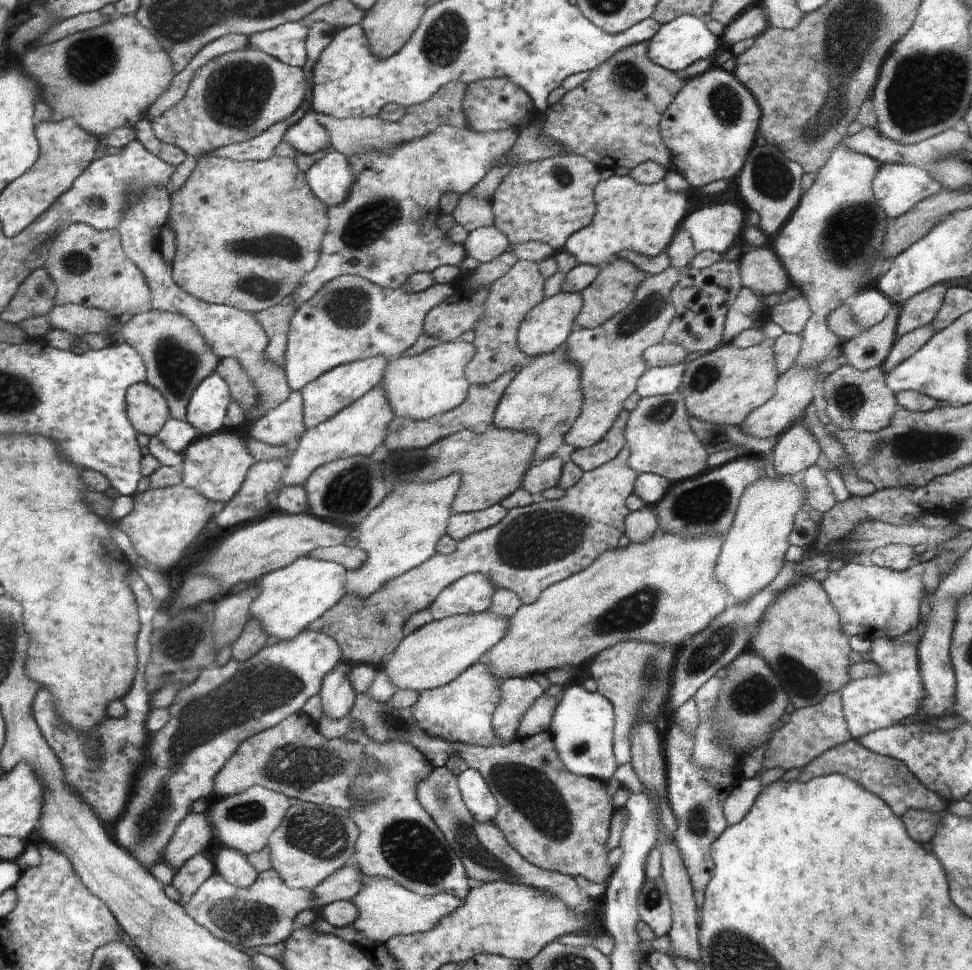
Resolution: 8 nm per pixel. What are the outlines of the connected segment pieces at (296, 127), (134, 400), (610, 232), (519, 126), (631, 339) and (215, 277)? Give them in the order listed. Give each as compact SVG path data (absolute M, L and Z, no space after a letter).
M308 108L306 114L284 133L283 140L300 154L312 155L329 146L329 134L317 119L317 113Z
M138 383L130 387L127 421L138 432L158 436L173 416L167 396L152 383Z
M608 173L604 182L598 182L595 190L596 216L592 222L567 239L564 247L579 263L601 268L623 250L653 257L659 255L670 244L678 226L686 216L688 200L686 194L671 191L664 180L644 184L632 175Z
M508 77L487 78L467 85L466 95L463 98L463 113L467 117L468 129L477 133L508 129L520 132L535 122L536 107L532 96L525 88Z
M668 267L661 273L648 276L637 289L632 304L602 327L582 329L571 332L566 342L567 355L581 368L581 385L585 396L582 412L564 442L576 449L591 447L607 434L618 418L624 401L634 391L638 391L638 382L648 369L644 352L648 347L666 340L666 330L675 316L675 305L671 292L679 280L679 271Z
M206 155L199 160L190 180L173 196L170 224L176 231L177 248L173 259L175 281L194 296L205 301L221 305L230 305L251 313L266 311L267 308L284 304L292 298L292 294L301 286L303 277L314 271L319 264L321 245L329 230L329 216L327 204L320 200L309 187L305 179L305 172L298 169L295 161L272 155L265 161L237 161L230 157Z

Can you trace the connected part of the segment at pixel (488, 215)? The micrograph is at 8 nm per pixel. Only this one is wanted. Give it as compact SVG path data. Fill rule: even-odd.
M471 193L460 194L459 203L451 215L468 232L495 224L492 200L477 198Z

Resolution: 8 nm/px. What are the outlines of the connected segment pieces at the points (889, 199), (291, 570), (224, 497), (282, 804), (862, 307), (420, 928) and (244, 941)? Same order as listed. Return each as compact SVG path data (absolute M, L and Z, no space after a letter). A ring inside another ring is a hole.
M910 164L880 165L880 172L874 180L875 196L890 220L908 212L911 208L914 208L916 203L927 199L942 188L942 184L933 180L928 172Z
M311 554L296 559L287 567L272 571L259 579L256 586L261 590L251 604L251 618L261 622L272 640L294 639L300 632L332 607L339 604L347 594L347 568L336 561L320 560Z
M222 430L215 435L202 436L193 442L183 454L183 485L198 489L214 502L229 503L242 490L250 472L256 464L248 450L248 441L230 430Z
M258 785L236 796L215 798L208 811L215 818L215 833L219 844L237 848L247 855L262 851L267 847L271 834L282 824L291 806L289 799L284 793Z
M875 286L857 294L848 303L853 319L866 329L886 318L893 305L893 302Z
M368 877L361 882L361 891L351 900L358 909L358 918L352 926L367 939L386 943L396 935L413 935L432 931L448 915L452 915L463 906L459 897L440 893L434 896L422 896L404 888L392 879Z
M270 868L257 874L257 879L248 887L240 888L240 885L232 884L222 873L214 873L203 887L193 896L193 899L185 908L187 911L206 928L209 928L217 937L228 941L240 948L248 948L248 952L252 948L258 946L272 946L278 942L285 940L294 932L296 923L294 918L302 912L308 910L315 902L315 894L308 889L292 889L276 872Z

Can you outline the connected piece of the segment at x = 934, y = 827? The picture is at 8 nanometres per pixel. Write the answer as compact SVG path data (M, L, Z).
M912 809L904 812L901 816L905 824L908 836L916 842L924 843L933 839L941 825L942 814L926 809Z

